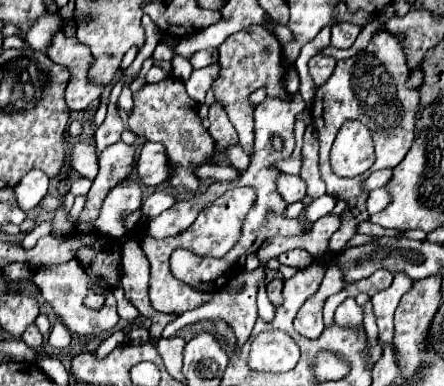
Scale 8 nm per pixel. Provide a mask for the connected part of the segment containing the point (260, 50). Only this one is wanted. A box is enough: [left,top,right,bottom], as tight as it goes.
[212,25,288,153]

